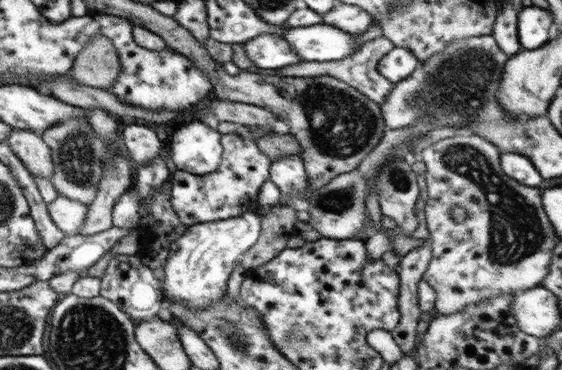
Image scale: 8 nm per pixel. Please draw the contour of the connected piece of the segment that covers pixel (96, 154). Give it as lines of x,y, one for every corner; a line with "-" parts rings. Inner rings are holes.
70,117
67,121
46,129
42,135
43,142
50,147
50,155
54,160
54,175
51,179
54,188
59,195
89,206
96,199
107,163
110,163
111,158
117,157
114,143
109,144
107,139
99,138
97,130
87,117

